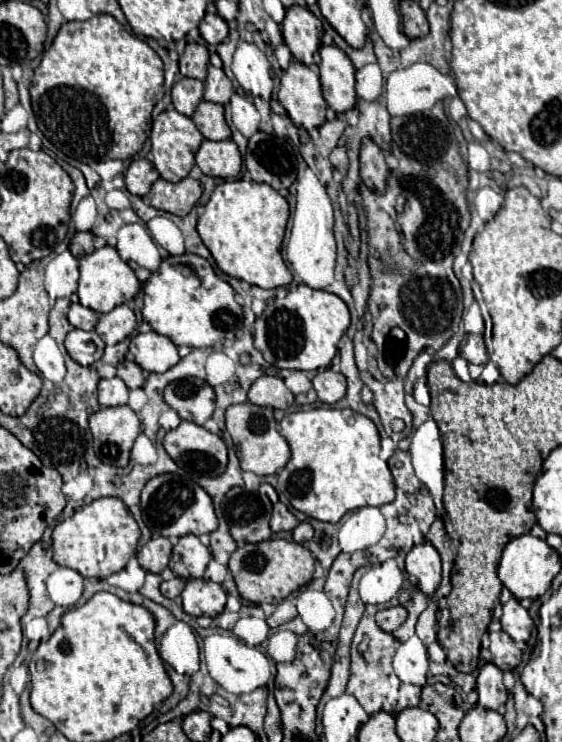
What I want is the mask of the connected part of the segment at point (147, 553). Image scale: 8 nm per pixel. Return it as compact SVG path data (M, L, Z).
M152 538L146 546L142 546L136 554L138 564L148 572L162 572L172 556L172 544L168 538Z

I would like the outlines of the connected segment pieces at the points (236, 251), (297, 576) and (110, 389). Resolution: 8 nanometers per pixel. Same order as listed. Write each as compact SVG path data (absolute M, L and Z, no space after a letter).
M242 178L226 180L214 188L204 206L204 212L198 218L198 234L224 274L260 288L280 288L292 282L292 272L280 254L288 214L286 198L274 188L268 188L268 184L256 184Z
M264 540L258 544L244 544L236 548L236 552L230 556L228 568L244 600L252 604L262 604L262 602L278 604L312 580L314 558L310 550L306 550L302 544L288 540Z
M102 378L98 384L98 402L100 406L122 406L128 402L128 392L128 386L120 378Z

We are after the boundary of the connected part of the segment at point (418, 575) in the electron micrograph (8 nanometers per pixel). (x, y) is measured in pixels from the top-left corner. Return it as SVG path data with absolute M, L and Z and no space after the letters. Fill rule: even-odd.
M432 542L414 544L406 554L406 574L424 592L432 594L440 584L440 554Z

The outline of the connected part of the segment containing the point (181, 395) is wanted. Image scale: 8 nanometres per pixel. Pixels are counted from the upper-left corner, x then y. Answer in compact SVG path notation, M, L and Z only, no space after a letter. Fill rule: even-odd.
M184 378L168 384L164 402L174 408L182 420L194 424L204 424L214 414L214 390L200 378Z

